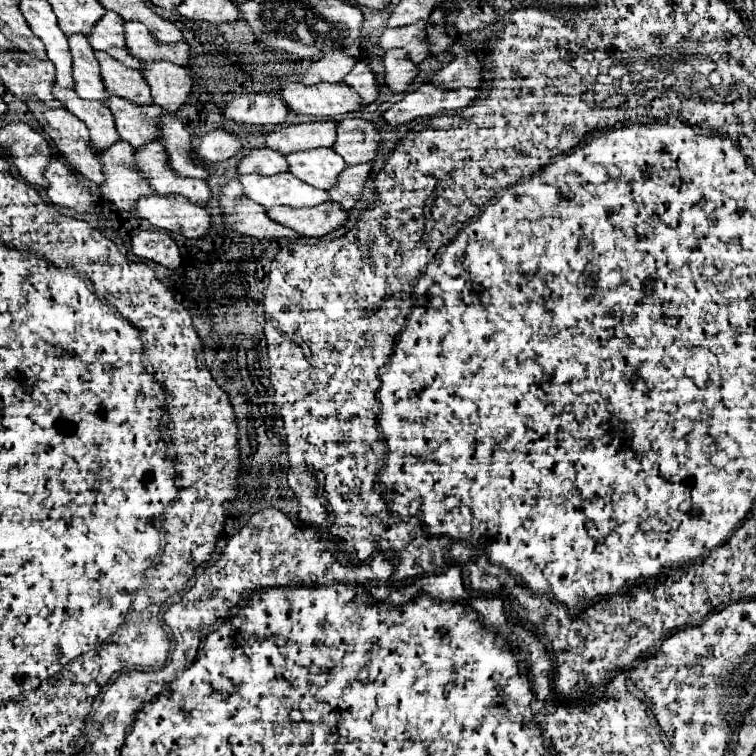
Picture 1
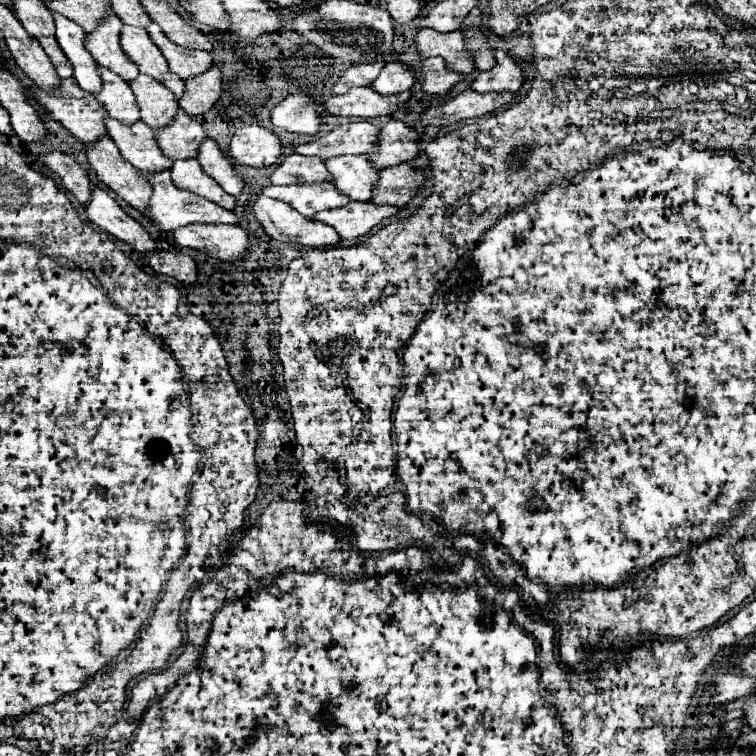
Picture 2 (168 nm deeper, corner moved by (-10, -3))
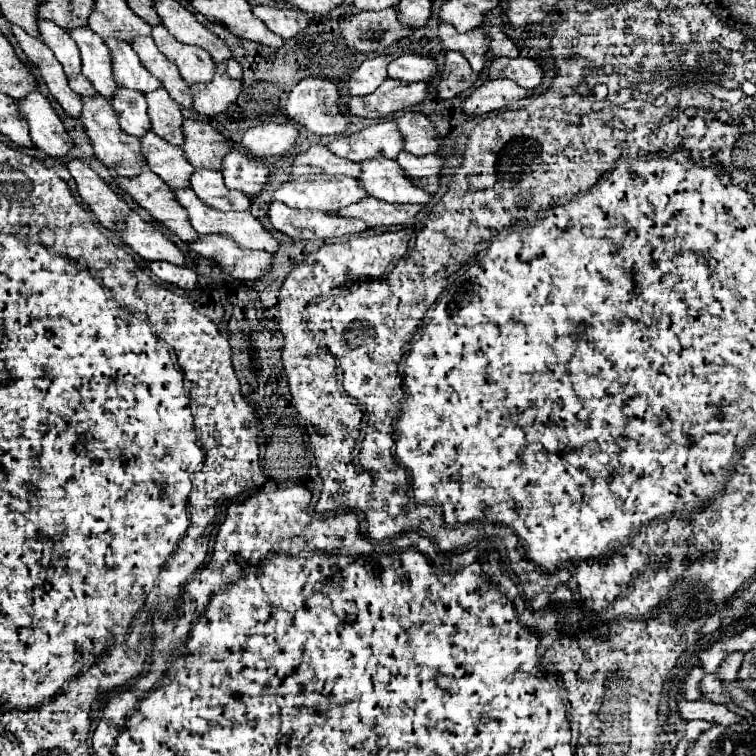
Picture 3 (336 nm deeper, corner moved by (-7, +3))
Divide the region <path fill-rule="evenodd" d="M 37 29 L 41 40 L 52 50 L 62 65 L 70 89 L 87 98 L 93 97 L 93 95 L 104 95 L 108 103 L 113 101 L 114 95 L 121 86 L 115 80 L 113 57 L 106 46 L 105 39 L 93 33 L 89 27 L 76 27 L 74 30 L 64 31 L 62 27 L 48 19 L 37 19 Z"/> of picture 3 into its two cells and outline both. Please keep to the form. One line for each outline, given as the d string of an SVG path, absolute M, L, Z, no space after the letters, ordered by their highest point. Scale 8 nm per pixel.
M37 19L37 29L41 40L52 50L62 65L70 89L87 98L97 95L94 85L89 83L82 73L80 49L70 36L69 31L62 30L62 27L48 19Z
M76 27L69 34L80 49L84 77L94 85L97 95L104 95L111 103L121 86L115 80L113 57L105 39L93 33L89 27Z

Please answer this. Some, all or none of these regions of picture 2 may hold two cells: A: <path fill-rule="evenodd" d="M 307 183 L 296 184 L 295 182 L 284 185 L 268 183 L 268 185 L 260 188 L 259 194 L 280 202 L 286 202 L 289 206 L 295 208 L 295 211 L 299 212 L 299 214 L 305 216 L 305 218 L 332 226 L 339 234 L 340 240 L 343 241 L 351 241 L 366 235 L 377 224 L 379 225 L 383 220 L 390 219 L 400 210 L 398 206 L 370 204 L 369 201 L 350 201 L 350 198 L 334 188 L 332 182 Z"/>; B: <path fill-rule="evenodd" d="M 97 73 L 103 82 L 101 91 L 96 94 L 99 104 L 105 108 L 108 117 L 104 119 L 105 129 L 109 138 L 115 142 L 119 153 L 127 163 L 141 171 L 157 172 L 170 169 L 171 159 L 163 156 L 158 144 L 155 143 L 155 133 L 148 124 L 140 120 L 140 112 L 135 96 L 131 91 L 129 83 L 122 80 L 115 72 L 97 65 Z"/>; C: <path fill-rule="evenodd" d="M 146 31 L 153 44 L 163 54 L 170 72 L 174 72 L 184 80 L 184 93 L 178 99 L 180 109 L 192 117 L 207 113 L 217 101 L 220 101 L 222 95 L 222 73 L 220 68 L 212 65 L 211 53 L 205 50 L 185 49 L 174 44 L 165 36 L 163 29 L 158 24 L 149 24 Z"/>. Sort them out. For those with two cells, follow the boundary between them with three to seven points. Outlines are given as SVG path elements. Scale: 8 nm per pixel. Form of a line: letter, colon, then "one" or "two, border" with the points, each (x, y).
A: two, border (349, 200), (340, 207), (319, 210), (312, 218)
B: two, border (108, 117), (114, 117), (127, 124), (137, 119), (139, 120)
C: two, border (212, 65), (198, 73), (184, 81)

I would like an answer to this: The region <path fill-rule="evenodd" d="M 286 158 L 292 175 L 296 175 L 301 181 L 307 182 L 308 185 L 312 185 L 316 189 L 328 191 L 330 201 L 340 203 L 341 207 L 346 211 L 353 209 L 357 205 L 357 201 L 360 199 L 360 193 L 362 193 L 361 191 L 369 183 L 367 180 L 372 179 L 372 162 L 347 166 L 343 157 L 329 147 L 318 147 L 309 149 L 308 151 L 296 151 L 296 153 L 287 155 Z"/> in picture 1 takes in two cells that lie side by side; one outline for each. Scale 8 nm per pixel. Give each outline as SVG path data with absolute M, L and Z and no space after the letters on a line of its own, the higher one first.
M329 147L296 151L286 158L292 175L316 189L328 192L334 189L337 178L348 167L343 157Z
M372 162L346 167L337 178L334 189L329 191L330 201L340 203L346 211L353 209L360 199L361 191L369 183L367 180L372 179L371 171L373 171Z

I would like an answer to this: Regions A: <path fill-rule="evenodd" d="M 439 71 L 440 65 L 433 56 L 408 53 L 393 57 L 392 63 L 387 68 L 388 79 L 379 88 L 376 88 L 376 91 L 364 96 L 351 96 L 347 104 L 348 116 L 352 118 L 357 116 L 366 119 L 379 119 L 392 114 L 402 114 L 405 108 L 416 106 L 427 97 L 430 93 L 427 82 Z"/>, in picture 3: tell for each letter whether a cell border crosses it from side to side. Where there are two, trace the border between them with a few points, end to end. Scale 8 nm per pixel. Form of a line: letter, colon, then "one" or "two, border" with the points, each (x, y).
A: two, border (389, 77), (408, 82), (423, 81), (426, 83)

